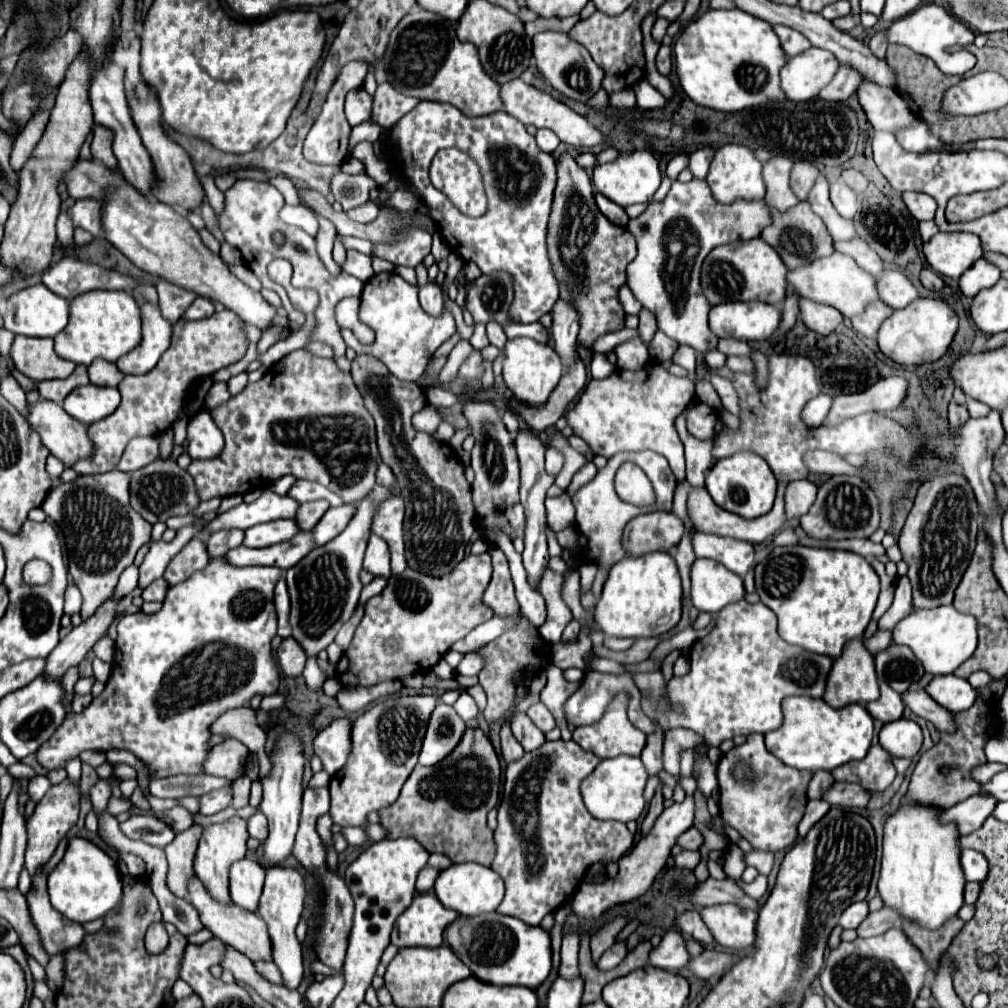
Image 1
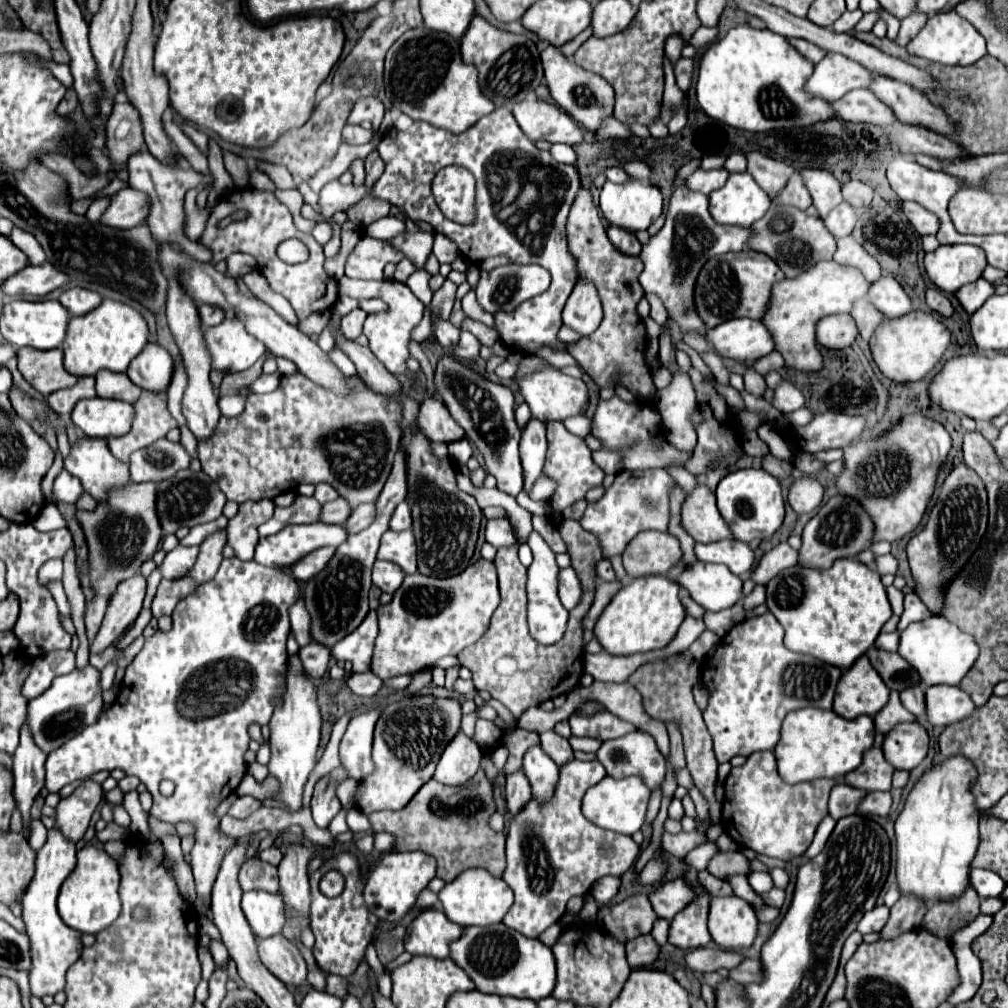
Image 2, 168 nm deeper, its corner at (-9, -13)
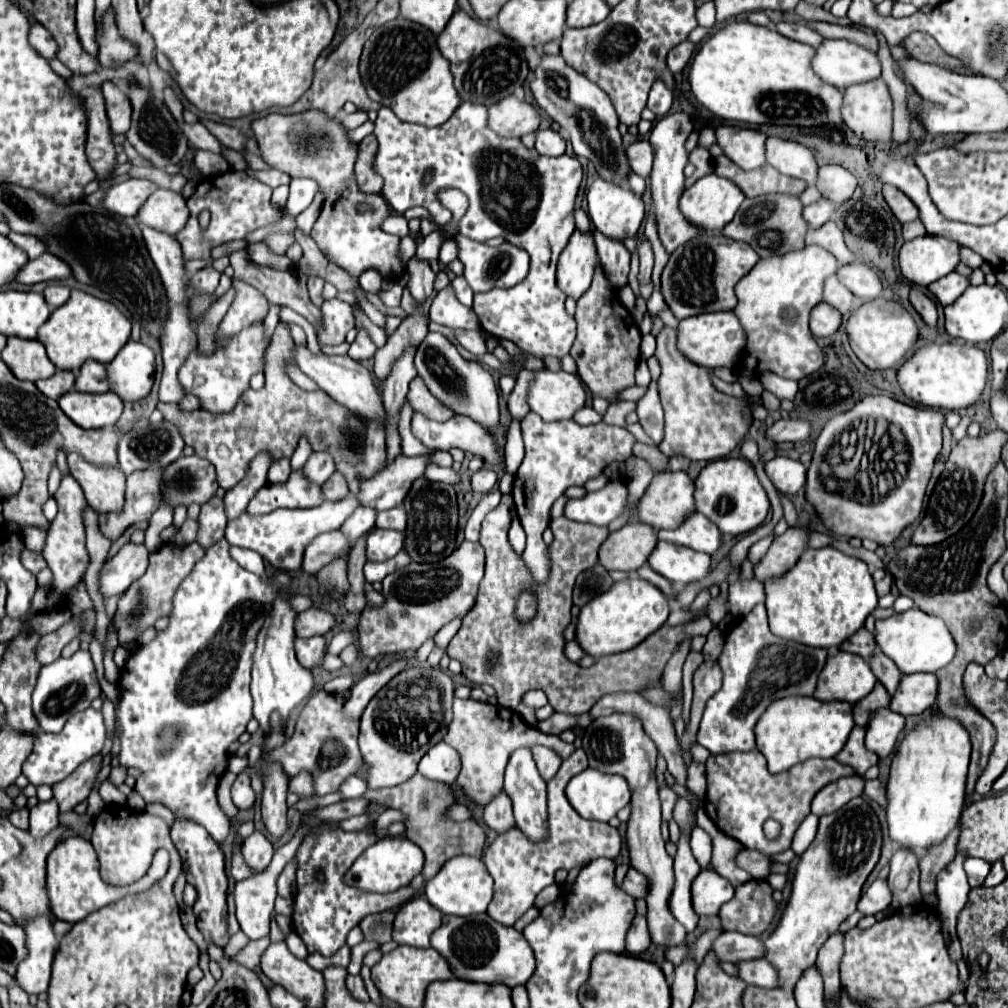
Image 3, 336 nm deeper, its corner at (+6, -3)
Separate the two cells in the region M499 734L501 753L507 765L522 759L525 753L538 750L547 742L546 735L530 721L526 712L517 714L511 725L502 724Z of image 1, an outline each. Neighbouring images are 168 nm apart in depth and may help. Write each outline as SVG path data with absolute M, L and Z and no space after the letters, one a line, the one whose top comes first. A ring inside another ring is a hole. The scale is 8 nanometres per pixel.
M526 712L519 713L512 719L511 732L525 753L538 750L547 742L546 735L530 721Z
M508 723L502 724L499 734L502 744L501 753L506 764L508 765L514 761L518 761L518 759L522 759L525 752L522 749L522 745L514 738L511 732L511 725Z

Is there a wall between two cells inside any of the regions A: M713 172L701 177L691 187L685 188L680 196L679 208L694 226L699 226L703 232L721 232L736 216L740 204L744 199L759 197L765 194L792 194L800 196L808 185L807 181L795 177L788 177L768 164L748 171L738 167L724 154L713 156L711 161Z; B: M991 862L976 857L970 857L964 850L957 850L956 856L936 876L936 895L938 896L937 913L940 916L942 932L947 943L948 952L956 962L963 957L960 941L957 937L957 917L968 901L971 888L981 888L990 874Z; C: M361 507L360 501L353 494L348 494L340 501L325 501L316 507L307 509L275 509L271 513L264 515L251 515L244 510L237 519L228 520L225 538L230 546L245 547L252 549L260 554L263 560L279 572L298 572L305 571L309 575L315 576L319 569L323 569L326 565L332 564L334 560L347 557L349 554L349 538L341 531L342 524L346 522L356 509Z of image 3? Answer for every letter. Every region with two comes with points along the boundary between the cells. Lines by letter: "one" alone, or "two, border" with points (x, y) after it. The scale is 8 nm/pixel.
A: two, border (712, 173), (731, 180), (747, 197)
B: two, border (968, 856), (962, 866), (967, 883), (971, 887)
C: two, border (340, 529), (335, 528), (320, 533), (304, 549), (301, 569)

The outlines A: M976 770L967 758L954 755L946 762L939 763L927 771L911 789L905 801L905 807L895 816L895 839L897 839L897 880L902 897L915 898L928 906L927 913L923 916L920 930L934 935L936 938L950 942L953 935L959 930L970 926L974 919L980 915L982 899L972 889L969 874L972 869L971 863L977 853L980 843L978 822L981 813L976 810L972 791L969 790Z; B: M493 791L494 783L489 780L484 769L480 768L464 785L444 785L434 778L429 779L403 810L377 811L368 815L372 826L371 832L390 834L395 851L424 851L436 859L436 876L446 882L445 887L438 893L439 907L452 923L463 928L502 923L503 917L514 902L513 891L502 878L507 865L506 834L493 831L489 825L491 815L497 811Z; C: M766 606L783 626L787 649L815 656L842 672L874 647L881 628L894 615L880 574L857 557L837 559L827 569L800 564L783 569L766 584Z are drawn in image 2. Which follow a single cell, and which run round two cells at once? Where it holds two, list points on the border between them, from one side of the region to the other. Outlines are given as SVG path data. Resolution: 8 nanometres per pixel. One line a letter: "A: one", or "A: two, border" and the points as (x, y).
A: two, border (969, 885), (956, 901), (937, 901), (928, 906)
B: two, border (501, 878), (484, 868), (471, 867), (463, 870), (446, 883)
C: one

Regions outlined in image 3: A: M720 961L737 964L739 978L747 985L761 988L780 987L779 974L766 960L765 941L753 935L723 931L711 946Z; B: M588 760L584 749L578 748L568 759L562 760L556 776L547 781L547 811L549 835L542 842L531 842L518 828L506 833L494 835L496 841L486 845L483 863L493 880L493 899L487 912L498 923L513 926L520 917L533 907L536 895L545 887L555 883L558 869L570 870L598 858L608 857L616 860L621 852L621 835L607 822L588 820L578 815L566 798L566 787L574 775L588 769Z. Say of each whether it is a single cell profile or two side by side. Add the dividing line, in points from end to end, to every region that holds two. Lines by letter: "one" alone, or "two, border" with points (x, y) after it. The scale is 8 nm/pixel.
A: two, border (764, 958), (741, 960), (737, 964)
B: one

